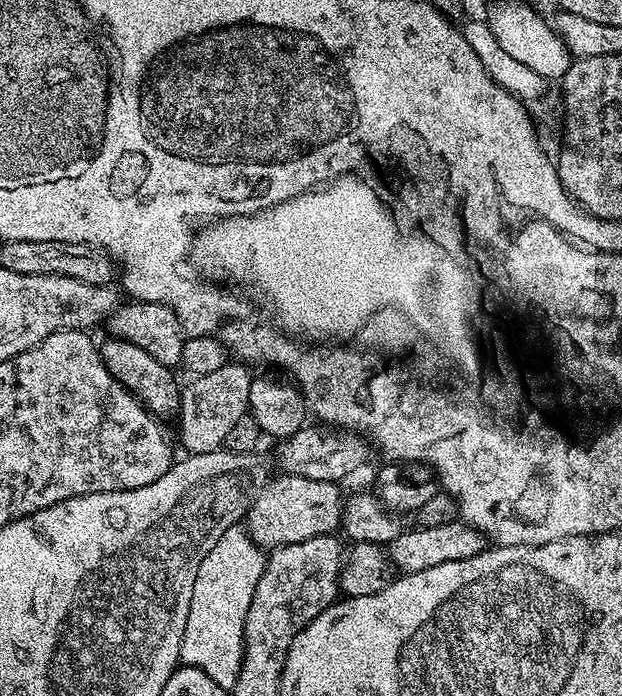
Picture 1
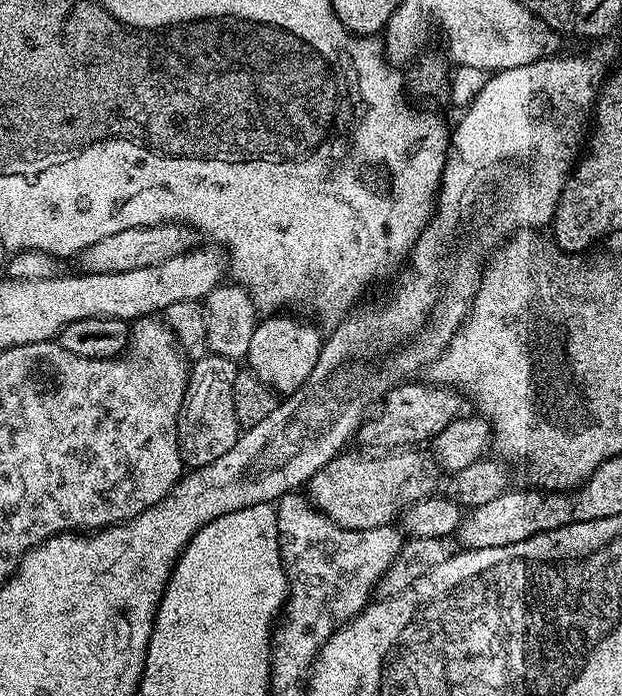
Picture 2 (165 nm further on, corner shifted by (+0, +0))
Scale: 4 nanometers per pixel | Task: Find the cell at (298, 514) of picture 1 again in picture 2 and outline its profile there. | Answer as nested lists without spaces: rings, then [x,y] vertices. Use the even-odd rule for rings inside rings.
[[[409,446],[401,448],[393,448],[391,450],[359,450],[360,452],[351,452],[351,450],[345,450],[340,453],[339,456],[335,456],[330,462],[326,462],[326,466],[322,466],[322,470],[318,470],[318,474],[314,474],[308,479],[306,485],[306,495],[312,502],[312,507],[316,511],[321,512],[326,518],[330,518],[338,526],[343,528],[349,528],[350,530],[370,530],[371,528],[386,528],[393,523],[392,520],[401,515],[405,508],[410,507],[414,502],[418,502],[422,498],[433,495],[437,491],[436,483],[439,482],[440,476],[442,477],[441,469],[438,467],[435,460],[427,451],[422,451],[419,447]]]

